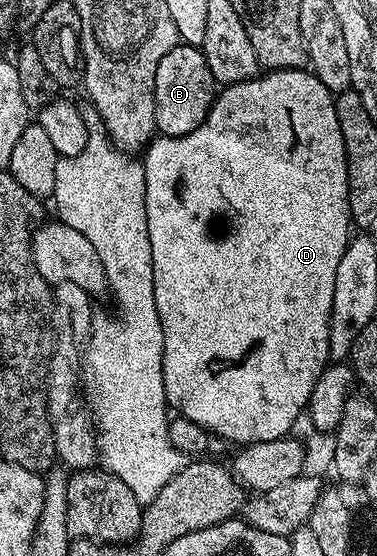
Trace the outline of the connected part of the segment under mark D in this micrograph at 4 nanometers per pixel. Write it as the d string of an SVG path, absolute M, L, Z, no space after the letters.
M310 69L298 70L272 70L260 73L258 76L238 82L232 86L224 86L215 95L205 120L193 132L176 138L156 136L147 143L141 154L143 171L145 172L145 216L149 224L149 248L153 248L153 296L157 304L157 316L161 320L163 333L163 380L165 382L165 396L168 407L176 415L193 420L201 424L207 433L216 439L224 438L227 442L250 444L253 442L268 442L278 438L286 438L294 431L295 421L304 417L308 409L311 393L321 376L321 372L329 365L331 353L329 352L329 320L333 308L333 284L337 284L337 264L341 264L341 256L345 256L345 248L353 234L353 223L349 212L349 196L347 195L347 157L345 156L345 140L341 140L341 124L337 124L335 99L327 90L325 84L311 72Z

